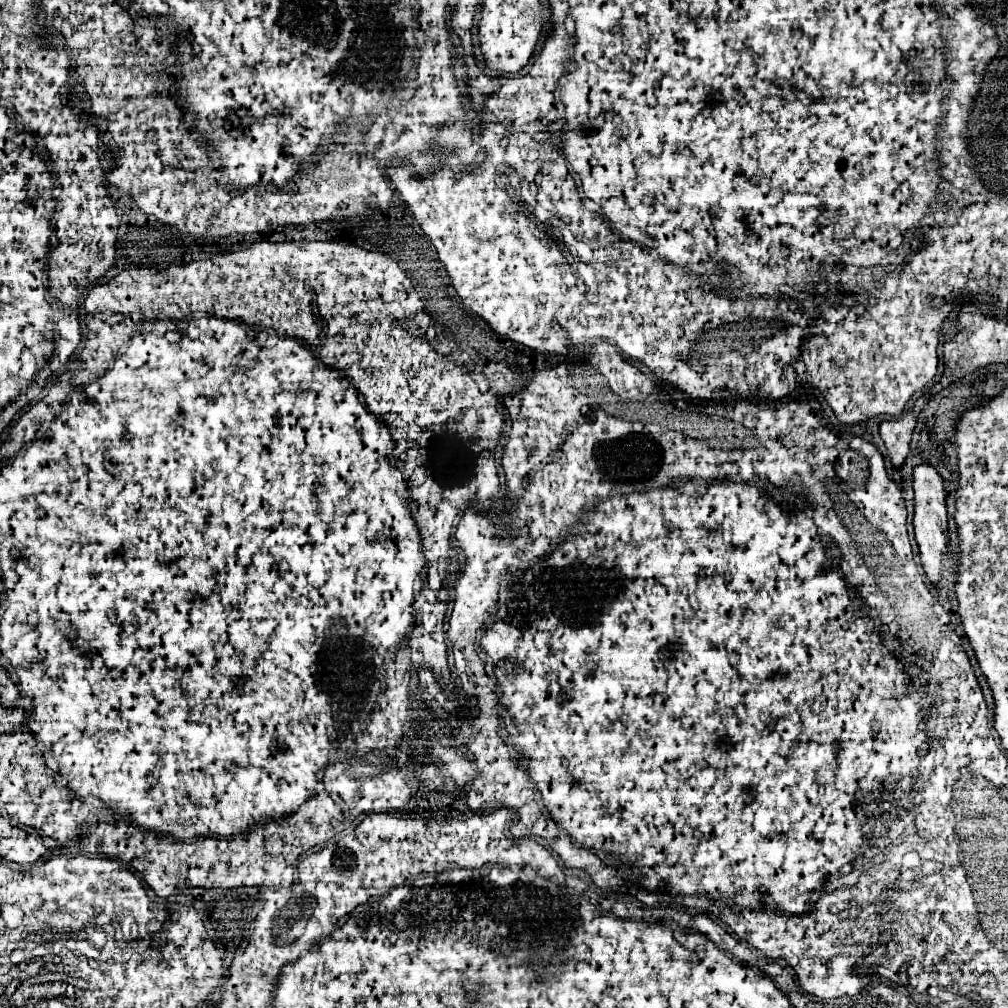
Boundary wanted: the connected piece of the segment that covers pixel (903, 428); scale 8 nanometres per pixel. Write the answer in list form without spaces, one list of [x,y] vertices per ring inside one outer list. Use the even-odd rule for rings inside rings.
[[[912,410],[898,419],[888,419],[880,423],[880,437],[888,449],[888,459],[894,467],[900,467],[910,451],[910,437],[916,424]]]

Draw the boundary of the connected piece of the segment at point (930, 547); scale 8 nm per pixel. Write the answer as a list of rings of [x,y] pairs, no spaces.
[[[920,463],[914,467],[914,533],[916,533],[916,543],[918,543],[918,551],[920,551],[920,561],[922,567],[928,575],[928,579],[932,579],[934,583],[938,583],[938,579],[942,577],[942,563],[944,559],[948,559],[948,539],[946,539],[946,531],[948,531],[948,523],[946,523],[946,497],[944,497],[944,481],[938,475],[938,471],[928,465],[928,463]]]

